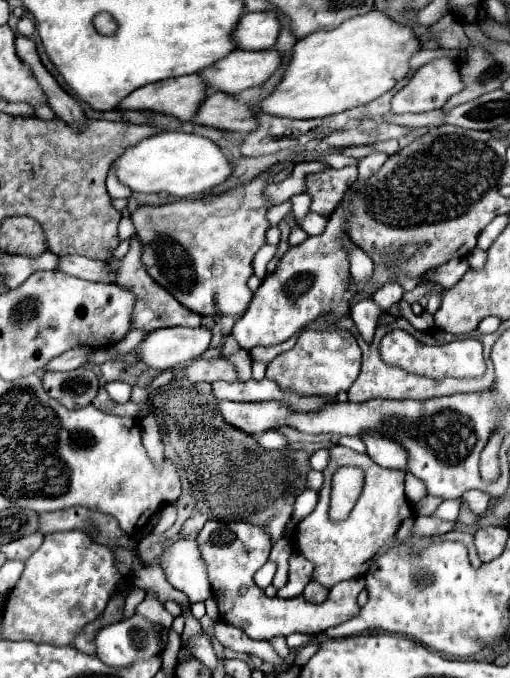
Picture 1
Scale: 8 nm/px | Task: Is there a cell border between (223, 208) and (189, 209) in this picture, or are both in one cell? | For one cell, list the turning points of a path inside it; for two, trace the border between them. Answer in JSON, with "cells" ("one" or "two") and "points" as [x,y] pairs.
{"cells":"one","points":[[207,210]]}

